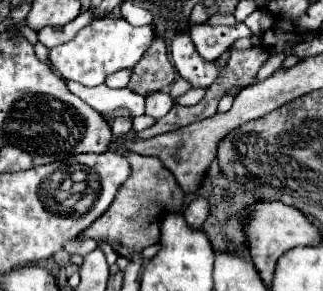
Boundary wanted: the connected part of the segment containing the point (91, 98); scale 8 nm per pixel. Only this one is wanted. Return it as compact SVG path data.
M67 81L67 87L71 93L81 97L89 107L103 115L113 115L121 109L127 109L133 117L143 115L145 111L145 97L133 93L131 89L111 89L107 85L97 85L97 87L85 87L75 81Z

